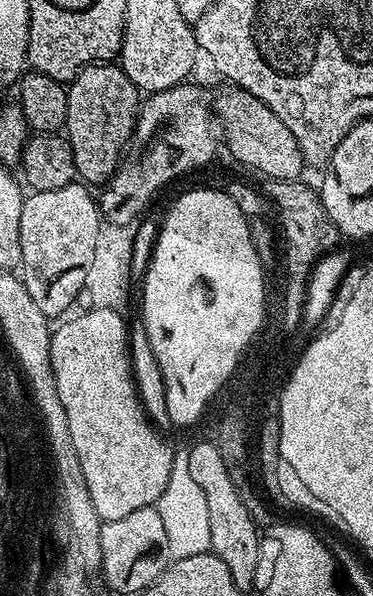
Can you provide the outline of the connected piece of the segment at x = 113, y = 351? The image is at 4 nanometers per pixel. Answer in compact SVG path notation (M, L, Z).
M109 308L85 309L81 315L73 319L65 318L60 328L51 332L52 344L50 345L50 365L54 369L54 385L58 389L58 398L62 400L62 409L66 409L66 421L70 425L70 437L74 440L74 453L78 453L78 461L82 465L82 477L86 477L86 489L90 489L90 501L94 501L94 509L98 509L100 518L105 521L118 521L118 517L127 517L130 513L143 507L151 507L162 497L162 489L166 489L166 481L170 481L170 469L172 468L173 448L167 447L160 440L160 435L148 424L144 416L144 407L136 396L136 383L132 380L132 359L128 356L128 327L120 311L112 311Z

